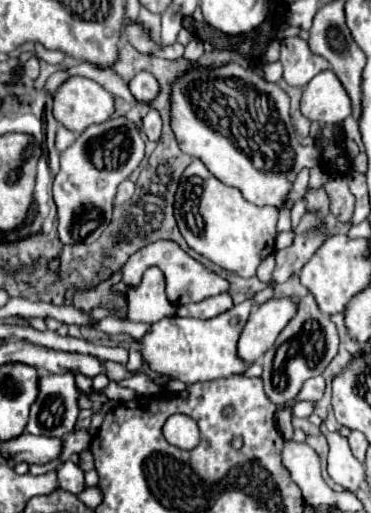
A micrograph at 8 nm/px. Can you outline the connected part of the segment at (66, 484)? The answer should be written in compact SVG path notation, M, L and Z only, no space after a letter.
M64 461L64 465L58 467L58 487L68 493L78 495L80 491L86 489L84 471L78 465L74 465L72 461Z

